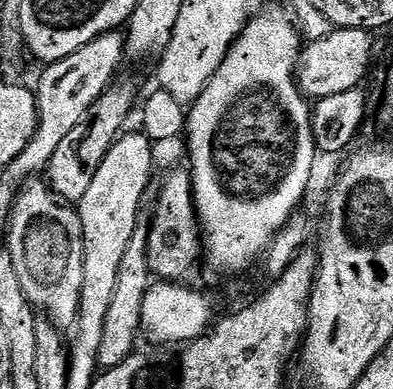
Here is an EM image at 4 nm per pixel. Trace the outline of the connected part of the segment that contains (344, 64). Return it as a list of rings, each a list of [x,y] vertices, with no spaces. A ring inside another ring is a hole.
[[[337,27],[325,37],[310,40],[302,48],[301,62],[297,67],[299,90],[311,101],[333,97],[333,93],[356,90],[371,67],[371,58],[375,55],[375,38],[369,31]]]

